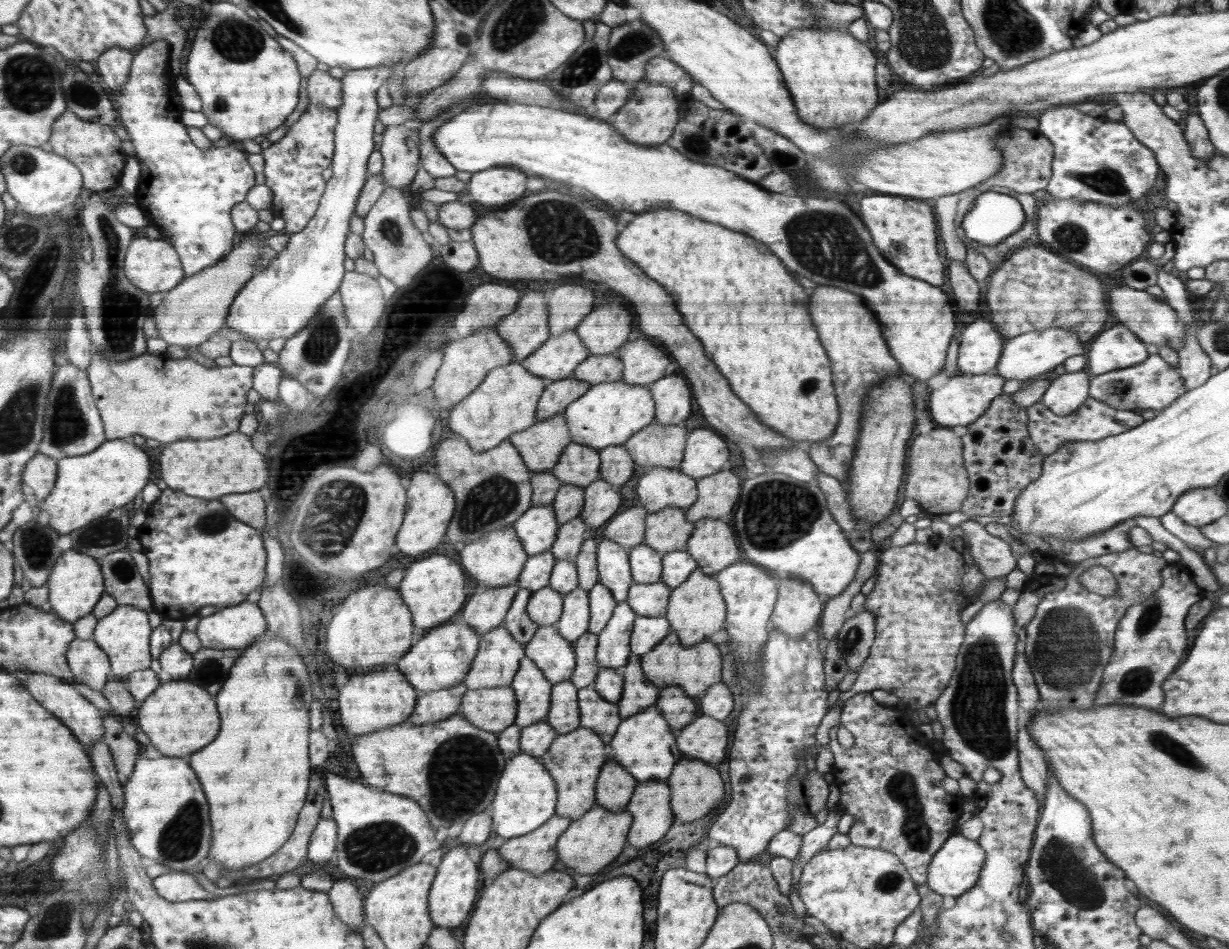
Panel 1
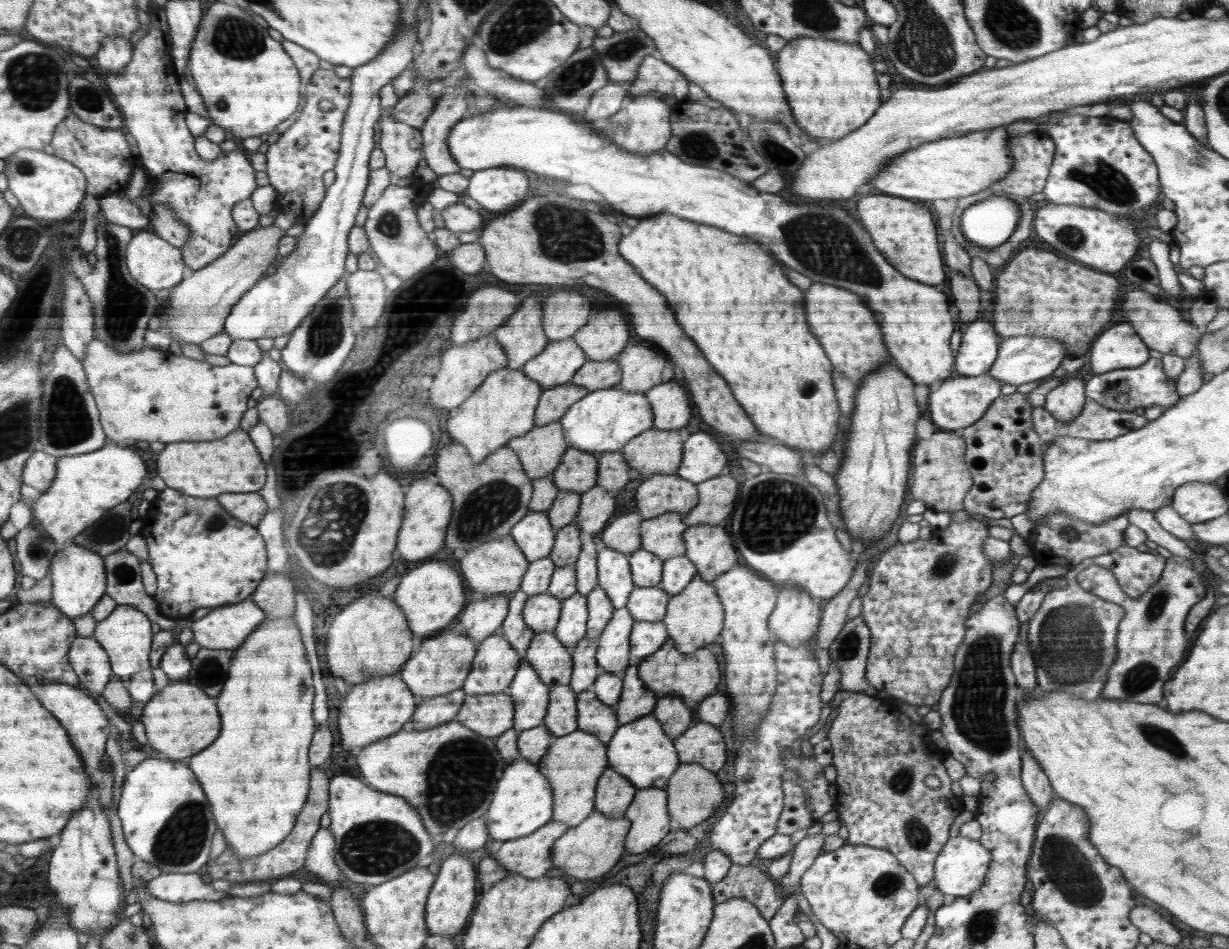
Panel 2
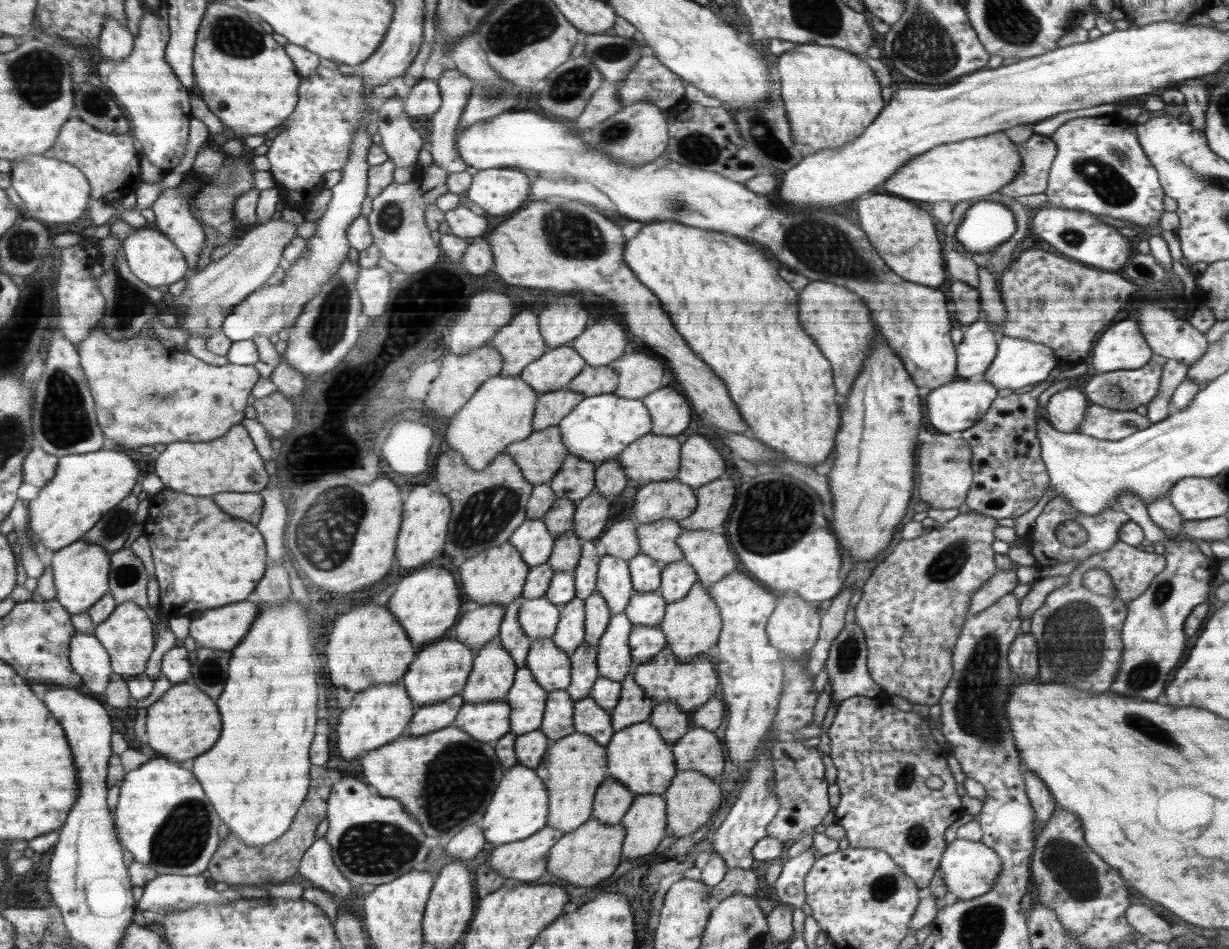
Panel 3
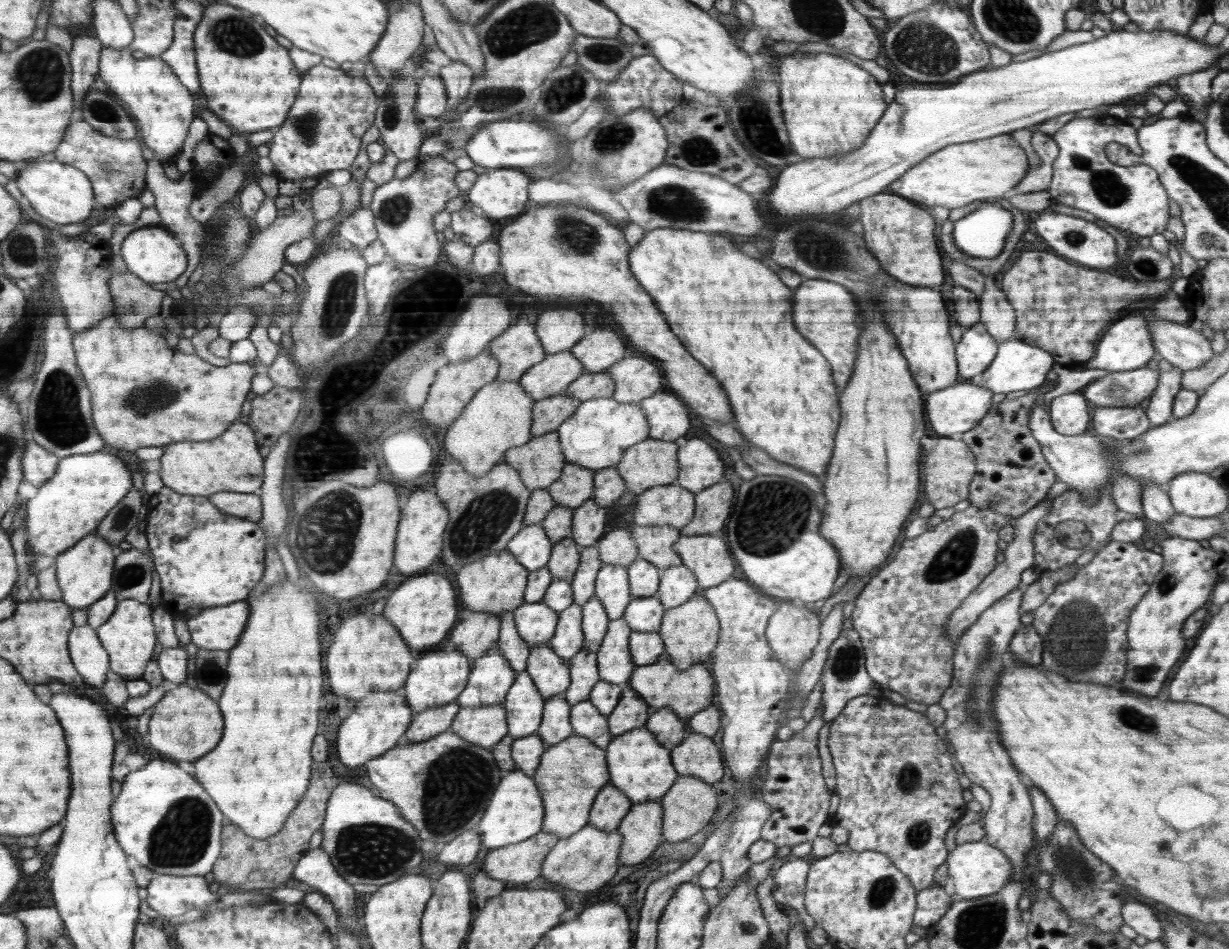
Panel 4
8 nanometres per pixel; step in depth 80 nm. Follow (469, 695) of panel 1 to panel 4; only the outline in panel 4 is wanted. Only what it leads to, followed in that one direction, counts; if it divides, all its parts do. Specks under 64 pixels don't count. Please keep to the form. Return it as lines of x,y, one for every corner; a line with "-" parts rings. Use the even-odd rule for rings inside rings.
502,704
461,708
449,729
472,744
490,749
508,734
507,709

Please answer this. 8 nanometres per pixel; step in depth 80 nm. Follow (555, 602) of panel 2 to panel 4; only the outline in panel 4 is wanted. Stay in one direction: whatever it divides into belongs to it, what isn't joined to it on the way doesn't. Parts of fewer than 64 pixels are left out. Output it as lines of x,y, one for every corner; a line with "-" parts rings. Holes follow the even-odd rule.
542,600
532,604
524,602
513,613
518,634
530,647
546,643
555,635
559,613
548,608

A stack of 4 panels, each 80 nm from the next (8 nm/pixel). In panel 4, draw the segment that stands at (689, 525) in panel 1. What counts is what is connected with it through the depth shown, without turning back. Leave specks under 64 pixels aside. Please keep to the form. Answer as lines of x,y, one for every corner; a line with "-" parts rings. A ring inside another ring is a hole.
638,526
631,530
631,537
636,542
638,554
660,568
660,572
668,568
680,566
682,557
676,552
674,545
681,538
681,531
673,526

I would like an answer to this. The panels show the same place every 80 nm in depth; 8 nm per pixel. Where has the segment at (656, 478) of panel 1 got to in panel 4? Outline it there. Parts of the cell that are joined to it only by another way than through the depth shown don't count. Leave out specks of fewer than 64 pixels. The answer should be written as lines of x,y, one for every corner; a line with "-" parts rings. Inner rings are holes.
676,483
649,488
637,499
633,522
638,526
664,526
667,524
681,530
695,518
695,493

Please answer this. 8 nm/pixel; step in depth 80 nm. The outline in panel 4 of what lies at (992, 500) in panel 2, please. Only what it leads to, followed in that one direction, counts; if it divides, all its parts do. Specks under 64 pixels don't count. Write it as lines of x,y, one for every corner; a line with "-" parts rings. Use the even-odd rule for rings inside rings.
1057,381
1046,382
1036,392
992,404
976,427
959,436
975,456
975,475
970,481
968,495
971,505
1016,518
1046,498
1056,475
1044,460
1041,444
1033,438
1028,422
1030,412
1036,408
1036,398
1056,385

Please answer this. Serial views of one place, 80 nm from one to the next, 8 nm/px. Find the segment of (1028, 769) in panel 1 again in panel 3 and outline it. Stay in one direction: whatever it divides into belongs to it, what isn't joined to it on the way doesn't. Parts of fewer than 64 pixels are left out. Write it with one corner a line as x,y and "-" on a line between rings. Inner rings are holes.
1023,770
1023,774
1025,789
1035,812
1037,828
1042,828
1042,825
1046,826
1049,822
1057,804
1044,781
1035,772

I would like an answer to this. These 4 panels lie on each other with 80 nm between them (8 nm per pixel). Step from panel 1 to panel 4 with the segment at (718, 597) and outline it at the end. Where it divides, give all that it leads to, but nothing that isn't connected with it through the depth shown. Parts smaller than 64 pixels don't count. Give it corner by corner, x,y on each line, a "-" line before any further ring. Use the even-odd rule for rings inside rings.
698,590
688,602
665,610
659,633
672,663
679,669
688,670
694,664
710,661
711,652
718,646
720,630
719,617
713,605

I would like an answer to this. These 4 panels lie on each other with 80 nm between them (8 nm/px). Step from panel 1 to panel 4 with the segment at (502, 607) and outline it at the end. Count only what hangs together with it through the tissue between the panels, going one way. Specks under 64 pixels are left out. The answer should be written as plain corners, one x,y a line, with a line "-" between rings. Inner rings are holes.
490,612
466,613
449,637
449,645
466,653
470,659
482,658
498,642
502,630
501,616

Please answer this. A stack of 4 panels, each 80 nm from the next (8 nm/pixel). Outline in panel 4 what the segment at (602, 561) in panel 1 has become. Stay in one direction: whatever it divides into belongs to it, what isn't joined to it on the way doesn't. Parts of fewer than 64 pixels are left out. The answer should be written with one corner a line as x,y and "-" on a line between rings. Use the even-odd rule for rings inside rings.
604,562
597,574
593,596
601,602
610,620
623,618
624,611
633,599
628,568

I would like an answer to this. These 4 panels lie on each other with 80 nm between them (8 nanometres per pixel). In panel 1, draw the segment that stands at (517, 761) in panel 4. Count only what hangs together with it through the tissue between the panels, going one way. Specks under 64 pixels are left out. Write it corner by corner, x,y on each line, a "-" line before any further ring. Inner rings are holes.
546,720
521,728
519,738
521,752
539,758
550,750
551,744
559,735

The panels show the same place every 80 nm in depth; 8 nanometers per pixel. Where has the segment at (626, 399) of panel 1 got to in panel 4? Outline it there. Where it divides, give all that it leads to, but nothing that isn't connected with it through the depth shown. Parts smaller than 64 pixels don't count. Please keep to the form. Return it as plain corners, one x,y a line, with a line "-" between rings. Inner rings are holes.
598,398
582,402
575,415
564,421
555,432
559,434
567,463
596,472
609,467
616,468
630,448
649,439
651,426
641,404

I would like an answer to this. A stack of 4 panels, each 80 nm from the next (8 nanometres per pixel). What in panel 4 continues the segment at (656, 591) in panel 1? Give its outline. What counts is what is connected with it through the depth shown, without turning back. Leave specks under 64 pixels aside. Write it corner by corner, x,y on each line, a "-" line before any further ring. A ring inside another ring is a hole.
656,596
633,598
624,611
623,619
632,631
659,632
665,608

